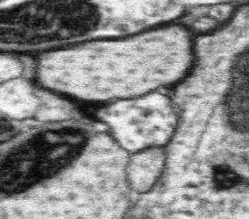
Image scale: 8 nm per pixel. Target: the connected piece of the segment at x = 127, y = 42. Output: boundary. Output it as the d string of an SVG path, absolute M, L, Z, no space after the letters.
M180 26L150 30L114 42L82 42L66 50L40 52L36 56L34 78L52 92L70 100L104 102L118 98L140 98L158 86L168 86L186 76L192 64L190 34Z

